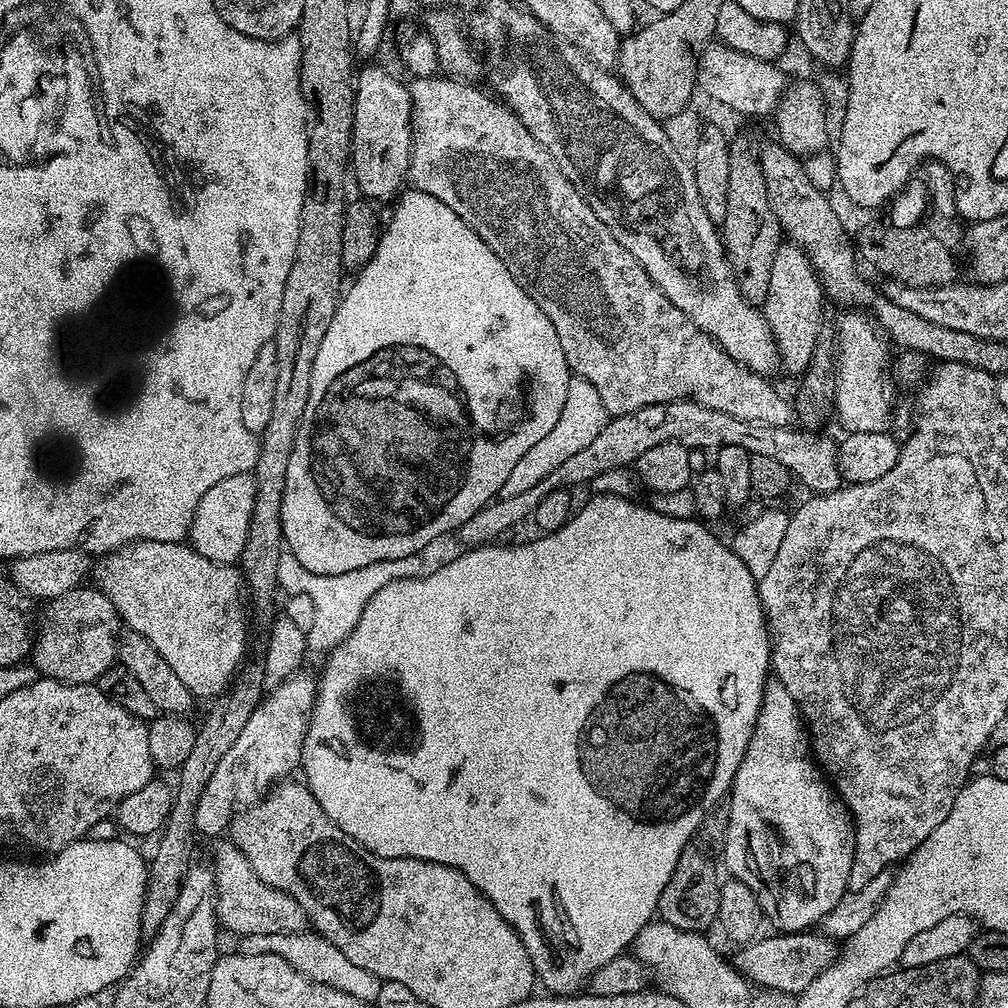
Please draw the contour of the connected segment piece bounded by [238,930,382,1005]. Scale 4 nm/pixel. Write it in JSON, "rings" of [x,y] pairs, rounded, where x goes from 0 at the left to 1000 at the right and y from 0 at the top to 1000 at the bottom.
{"rings":[[[306,923],[289,925],[288,927],[260,927],[259,929],[243,929],[237,934],[237,943],[248,946],[276,946],[292,958],[304,970],[312,974],[319,974],[319,978],[327,978],[331,982],[339,982],[339,986],[347,986],[347,990],[355,990],[368,997],[374,990],[378,972],[371,966],[359,962],[359,958],[351,958],[335,938],[323,935],[323,931]]]}

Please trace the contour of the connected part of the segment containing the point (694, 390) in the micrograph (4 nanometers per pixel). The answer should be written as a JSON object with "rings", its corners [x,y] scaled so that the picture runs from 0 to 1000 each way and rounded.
{"rings":[[[438,73],[418,75],[405,83],[405,92],[409,98],[409,152],[405,166],[405,179],[408,186],[412,189],[427,192],[427,196],[435,196],[435,200],[442,200],[442,204],[446,204],[446,208],[450,208],[450,212],[454,212],[454,216],[458,216],[458,220],[462,220],[462,224],[466,224],[466,228],[470,228],[474,236],[478,236],[478,240],[482,240],[482,244],[486,244],[486,248],[494,252],[502,268],[506,268],[510,280],[514,280],[514,284],[518,284],[518,288],[522,288],[522,292],[526,292],[526,296],[534,300],[534,308],[538,308],[538,312],[546,315],[550,323],[550,331],[554,331],[554,339],[558,339],[558,351],[562,351],[564,366],[570,372],[581,375],[581,379],[585,379],[585,383],[593,387],[593,395],[597,395],[597,403],[601,403],[604,414],[620,413],[650,401],[660,401],[670,397],[688,397],[696,403],[716,407],[716,411],[724,411],[740,419],[783,424],[788,417],[788,405],[783,394],[781,397],[780,394],[774,393],[773,387],[765,381],[767,379],[765,376],[728,359],[724,351],[717,349],[700,330],[692,327],[692,323],[688,323],[688,319],[685,319],[685,315],[681,315],[681,312],[677,312],[677,308],[673,308],[663,299],[661,292],[653,288],[653,284],[643,275],[641,268],[637,268],[629,252],[618,246],[613,236],[609,236],[609,232],[605,232],[605,228],[593,216],[593,212],[589,212],[589,208],[581,204],[577,192],[569,188],[565,177],[562,177],[562,173],[554,169],[554,161],[550,161],[550,157],[542,153],[540,146],[530,137],[530,133],[526,133],[526,129],[522,129],[522,125],[518,125],[518,121],[509,113],[508,108],[491,94],[481,90],[479,86],[471,87],[468,83],[459,83],[456,79],[442,79],[438,75]]]}

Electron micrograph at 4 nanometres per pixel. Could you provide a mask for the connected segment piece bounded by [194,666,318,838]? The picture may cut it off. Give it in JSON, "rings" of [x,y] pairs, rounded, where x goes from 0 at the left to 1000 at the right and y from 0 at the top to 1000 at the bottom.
{"rings":[[[302,661],[295,663],[283,675],[277,676],[271,687],[269,684],[259,693],[252,708],[248,708],[240,728],[236,728],[216,764],[212,764],[208,776],[204,776],[204,784],[200,784],[196,798],[192,800],[192,815],[197,828],[221,830],[229,822],[230,812],[236,804],[253,798],[267,783],[298,762],[300,736],[313,695],[315,678],[314,668],[304,664]]]}

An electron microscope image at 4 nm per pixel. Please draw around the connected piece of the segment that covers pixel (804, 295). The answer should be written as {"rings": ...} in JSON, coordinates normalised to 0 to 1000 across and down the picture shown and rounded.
{"rings":[[[775,240],[768,252],[768,264],[764,264],[764,288],[756,309],[766,328],[777,368],[796,371],[802,365],[815,328],[813,316],[817,313],[817,300],[819,293],[804,256],[793,243]]]}

